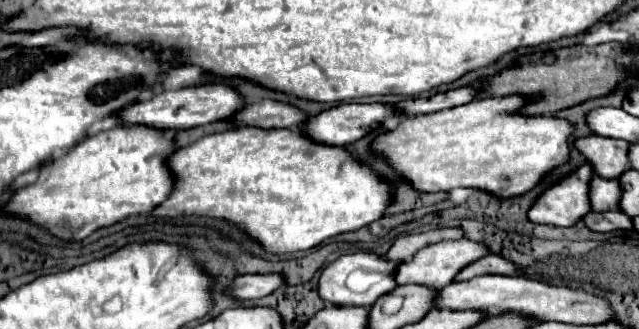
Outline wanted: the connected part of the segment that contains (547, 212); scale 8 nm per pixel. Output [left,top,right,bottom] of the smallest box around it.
[527,163,593,227]

